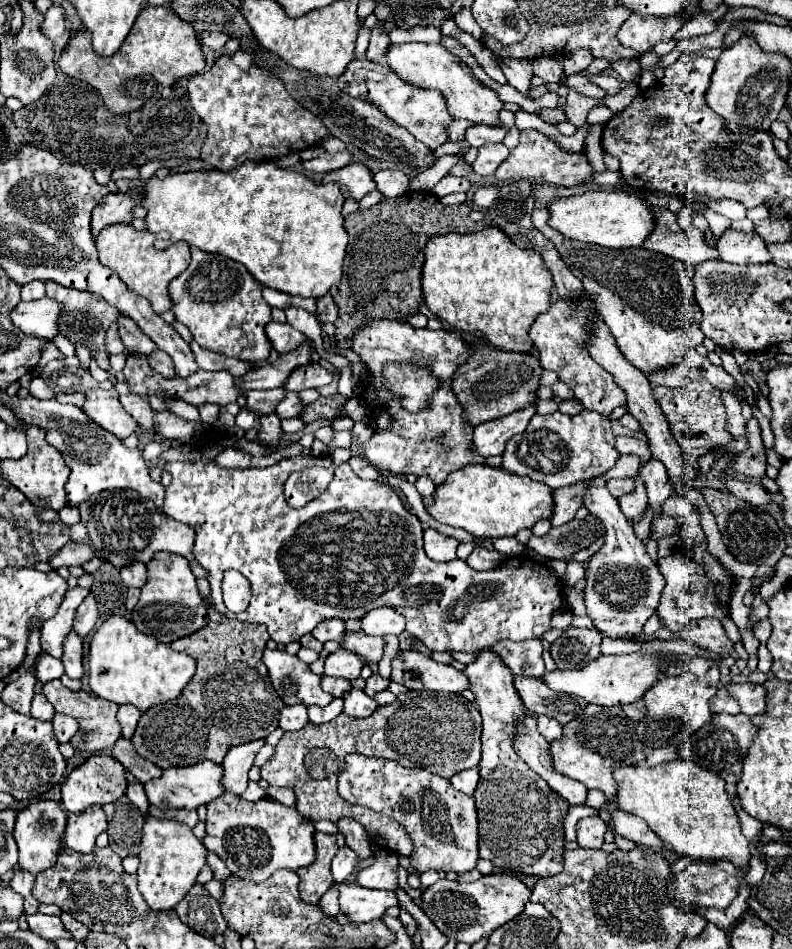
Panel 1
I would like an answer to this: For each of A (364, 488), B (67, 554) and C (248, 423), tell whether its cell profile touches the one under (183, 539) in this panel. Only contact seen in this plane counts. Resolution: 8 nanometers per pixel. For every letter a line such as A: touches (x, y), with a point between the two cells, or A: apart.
A: touches (184, 524)
B: touches (93, 548)
C: apart

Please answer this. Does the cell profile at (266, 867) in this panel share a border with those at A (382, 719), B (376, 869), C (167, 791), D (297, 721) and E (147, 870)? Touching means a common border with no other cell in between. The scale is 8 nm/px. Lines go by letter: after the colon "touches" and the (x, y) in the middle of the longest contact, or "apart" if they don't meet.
A: touches (302, 815)
B: apart
C: touches (215, 798)
D: apart
E: touches (204, 846)

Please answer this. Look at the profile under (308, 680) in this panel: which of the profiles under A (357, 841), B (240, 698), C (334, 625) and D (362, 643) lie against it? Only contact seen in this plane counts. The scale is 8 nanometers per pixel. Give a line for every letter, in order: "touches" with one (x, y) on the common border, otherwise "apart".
A: apart
B: touches (270, 679)
C: apart
D: apart

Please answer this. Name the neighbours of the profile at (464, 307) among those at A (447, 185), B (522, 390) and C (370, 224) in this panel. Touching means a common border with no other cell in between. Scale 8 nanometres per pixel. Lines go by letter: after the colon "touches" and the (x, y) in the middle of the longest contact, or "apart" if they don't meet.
A: apart
B: touches (504, 350)
C: touches (424, 249)

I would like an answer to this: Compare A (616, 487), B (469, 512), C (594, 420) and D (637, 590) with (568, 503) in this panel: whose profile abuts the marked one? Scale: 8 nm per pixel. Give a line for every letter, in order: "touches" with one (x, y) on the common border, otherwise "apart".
A: apart
B: touches (553, 503)
C: touches (568, 485)
D: touches (583, 494)

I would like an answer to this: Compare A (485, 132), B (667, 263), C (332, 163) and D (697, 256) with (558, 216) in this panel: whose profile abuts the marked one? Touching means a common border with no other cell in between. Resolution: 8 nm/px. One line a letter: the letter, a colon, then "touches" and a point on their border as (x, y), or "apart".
A: apart
B: touches (568, 237)
C: apart
D: touches (654, 222)

